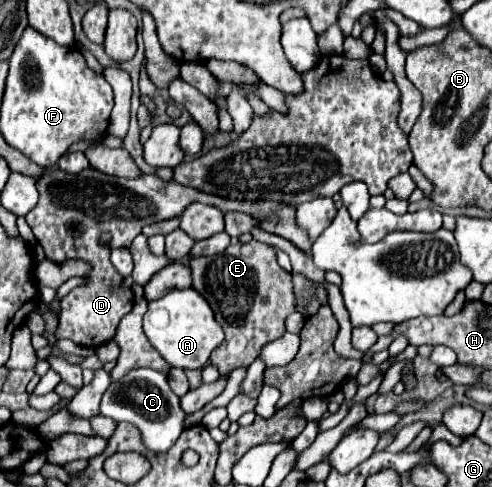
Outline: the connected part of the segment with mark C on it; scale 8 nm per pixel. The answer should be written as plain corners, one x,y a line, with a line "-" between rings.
134,368
118,382
112,382
102,396
100,414
114,418
116,422
132,422
140,428
146,448
152,452
166,452
174,446
184,428
188,414
180,408
180,398
172,392
166,376
152,368

